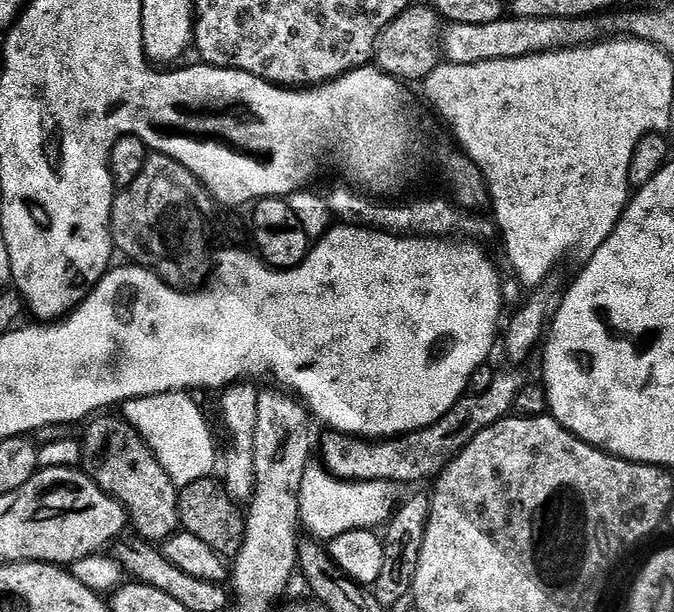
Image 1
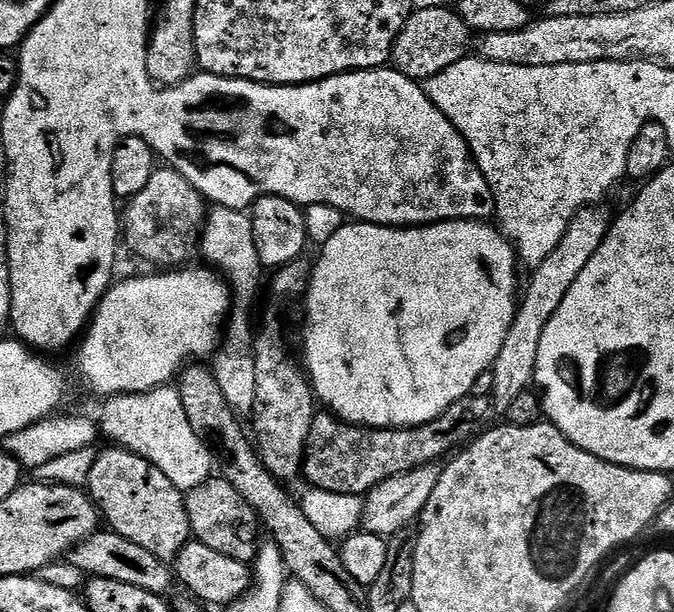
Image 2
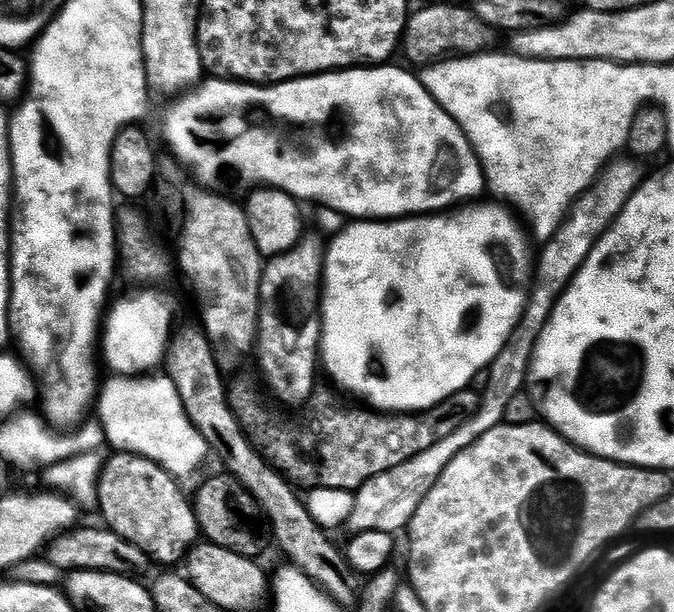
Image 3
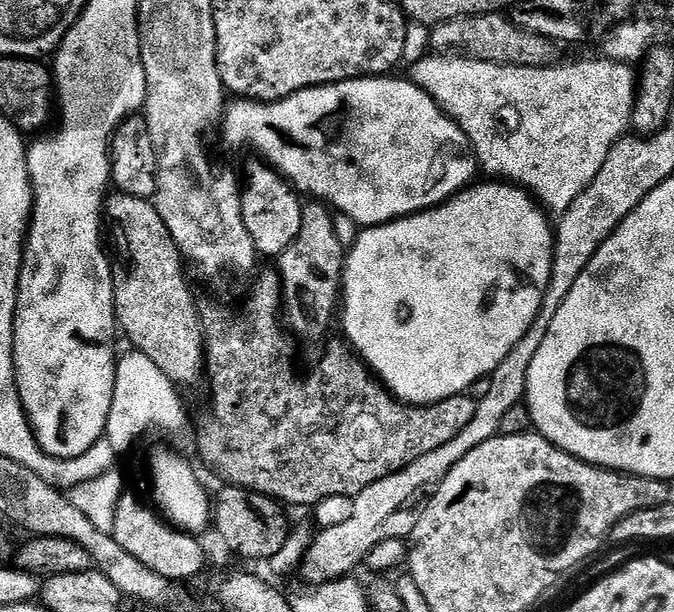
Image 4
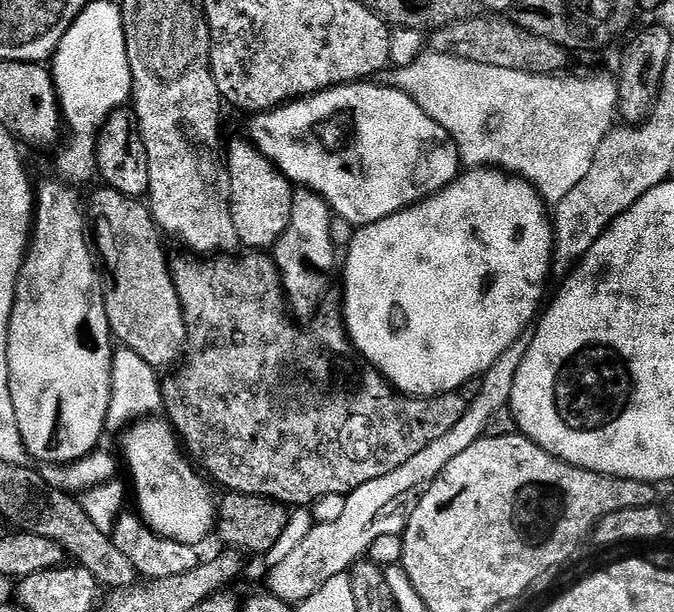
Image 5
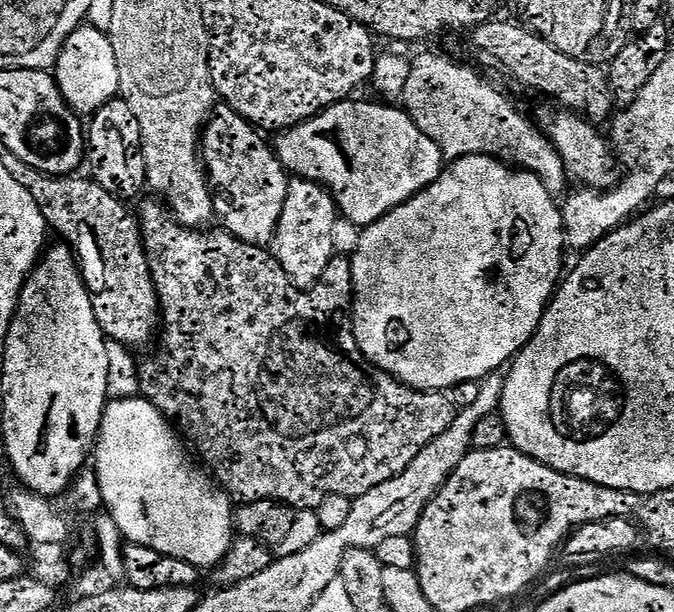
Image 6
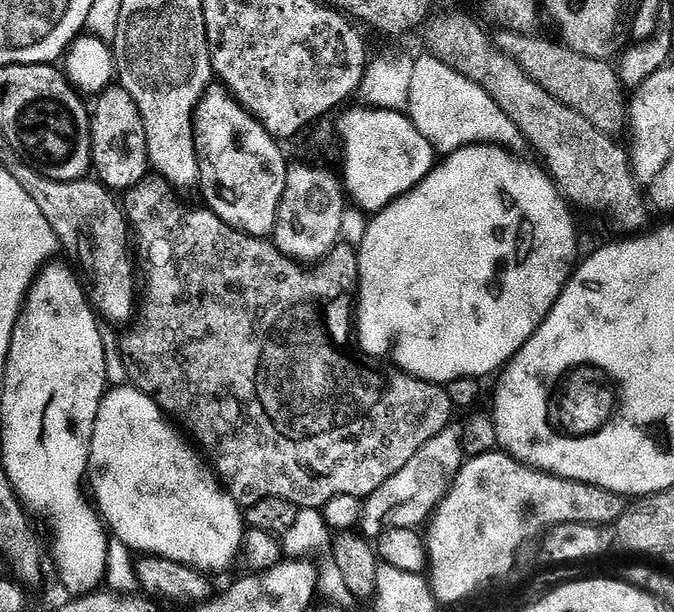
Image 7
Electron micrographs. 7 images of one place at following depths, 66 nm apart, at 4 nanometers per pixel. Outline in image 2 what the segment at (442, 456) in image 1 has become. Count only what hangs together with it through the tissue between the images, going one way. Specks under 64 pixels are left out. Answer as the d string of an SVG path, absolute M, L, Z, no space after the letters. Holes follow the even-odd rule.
M468 402L452 404L443 414L427 424L396 428L373 428L358 424L341 423L341 428L336 428L332 436L324 432L320 437L317 435L314 440L314 448L320 452L309 451L304 457L302 465L303 475L308 475L309 485L312 488L324 488L328 492L341 492L351 496L363 497L372 491L377 484L381 484L387 476L397 476L402 472L409 472L412 468L419 468L429 462L436 462L436 459L451 446L460 432L460 427L468 420L472 408Z

